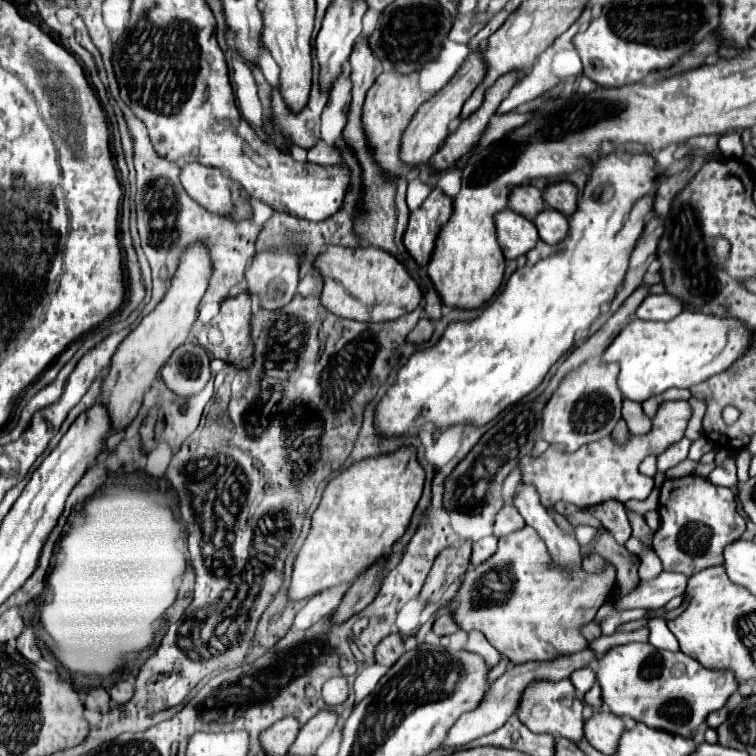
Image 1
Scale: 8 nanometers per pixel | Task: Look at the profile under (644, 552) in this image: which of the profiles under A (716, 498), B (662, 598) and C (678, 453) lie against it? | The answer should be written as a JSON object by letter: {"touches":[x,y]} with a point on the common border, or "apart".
{"A":{"touches":[657,556]},"B":{"touches":[651,578]},"C":"apart"}

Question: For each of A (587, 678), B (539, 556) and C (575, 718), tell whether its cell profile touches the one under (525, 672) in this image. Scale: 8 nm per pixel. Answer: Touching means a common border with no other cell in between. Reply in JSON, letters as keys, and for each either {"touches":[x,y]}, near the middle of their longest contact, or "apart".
{"A":{"touches":[577,669]},"B":{"touches":[550,659]},"C":{"touches":[534,680]}}

